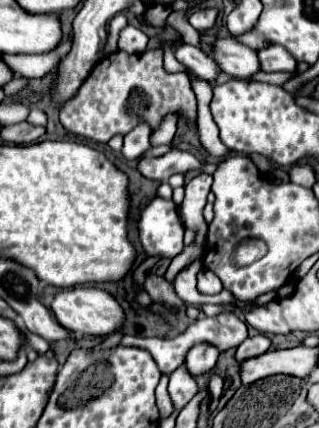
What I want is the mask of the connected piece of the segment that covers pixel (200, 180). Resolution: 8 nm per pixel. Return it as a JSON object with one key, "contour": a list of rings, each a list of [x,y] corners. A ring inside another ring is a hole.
{"contour":[[[207,173],[195,175],[187,185],[185,185],[185,199],[181,203],[181,217],[183,225],[191,231],[195,231],[195,245],[203,249],[205,245],[205,235],[207,235],[207,223],[203,219],[203,207],[207,203],[207,195],[211,191],[213,177]]]}

